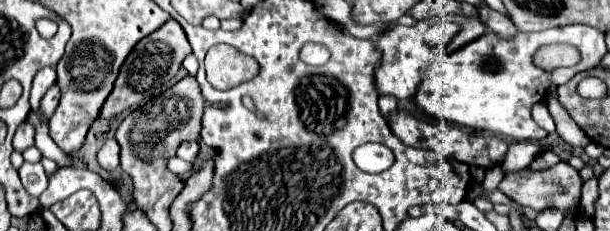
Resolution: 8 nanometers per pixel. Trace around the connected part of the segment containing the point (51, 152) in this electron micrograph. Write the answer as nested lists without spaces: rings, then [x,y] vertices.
[[[29,113],[27,121],[35,127],[35,142],[36,147],[41,151],[42,155],[55,161],[59,167],[67,167],[72,163],[71,158],[64,153],[49,137],[48,122],[40,121],[39,118]]]

